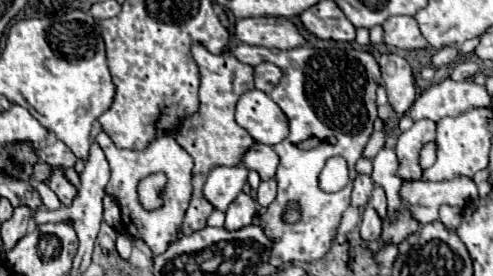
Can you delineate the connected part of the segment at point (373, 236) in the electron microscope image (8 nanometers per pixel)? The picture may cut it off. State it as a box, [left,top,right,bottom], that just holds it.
[360,204,382,242]

